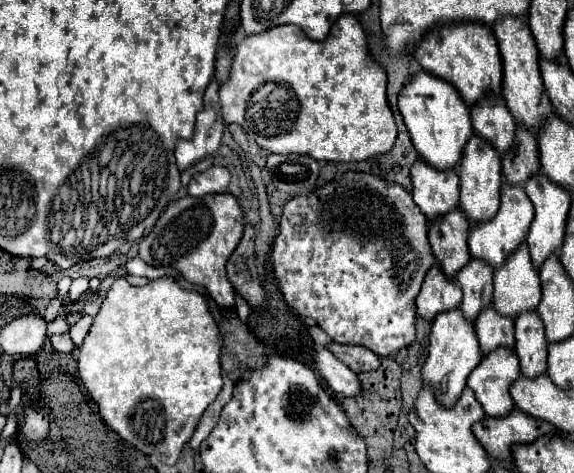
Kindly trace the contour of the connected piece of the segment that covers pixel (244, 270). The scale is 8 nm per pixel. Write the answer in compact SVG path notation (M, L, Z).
M245 225L243 239L227 261L227 277L233 289L253 307L263 307L265 293L261 289L259 267L255 261L255 229Z

